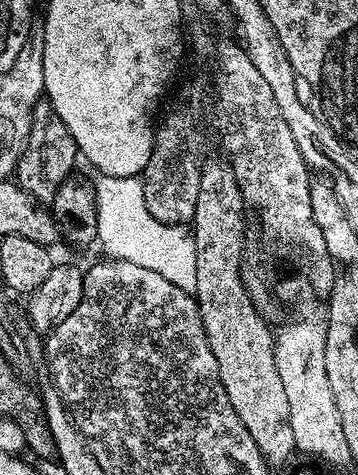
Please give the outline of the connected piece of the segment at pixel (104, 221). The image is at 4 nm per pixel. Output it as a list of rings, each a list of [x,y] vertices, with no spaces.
[[[100,175],[95,180],[97,207],[97,235],[99,245],[105,247],[113,259],[142,265],[162,273],[166,281],[185,284],[186,275],[196,272],[196,240],[187,226],[158,221],[146,209],[144,185],[137,177],[110,177]]]

